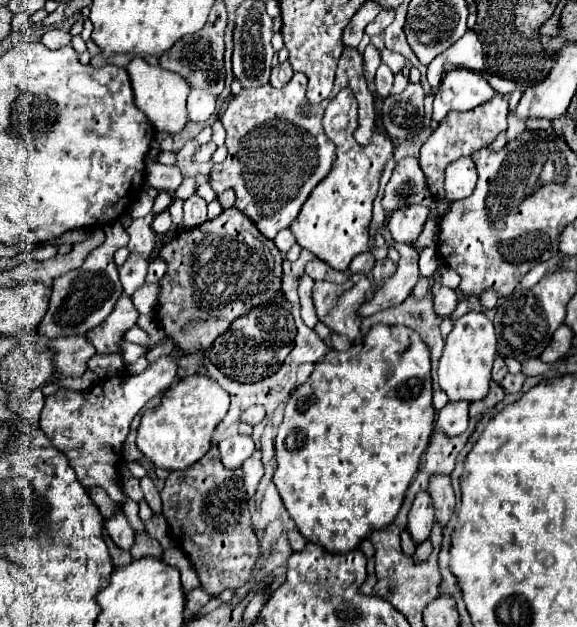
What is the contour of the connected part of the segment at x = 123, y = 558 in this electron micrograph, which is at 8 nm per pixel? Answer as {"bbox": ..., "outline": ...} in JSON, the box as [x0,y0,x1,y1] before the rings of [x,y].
{"bbox":[106,536,132,568],"outline":[[[110,536],[106,538],[106,544],[108,544],[108,548],[110,548],[112,564],[114,564],[116,568],[118,568],[118,566],[126,566],[126,564],[130,564],[130,562],[132,562],[130,552],[128,552],[128,550],[120,550],[120,548],[116,548],[116,544],[112,544],[112,538],[110,538]]]}

